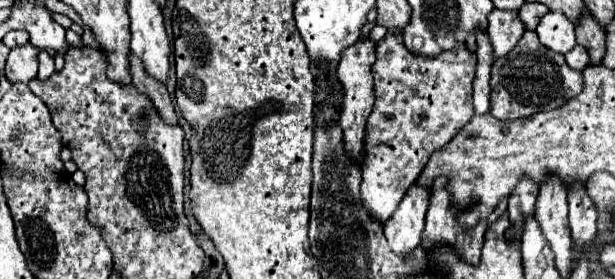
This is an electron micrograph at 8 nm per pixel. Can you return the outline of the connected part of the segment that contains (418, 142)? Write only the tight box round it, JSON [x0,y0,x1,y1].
[361,30,477,224]

